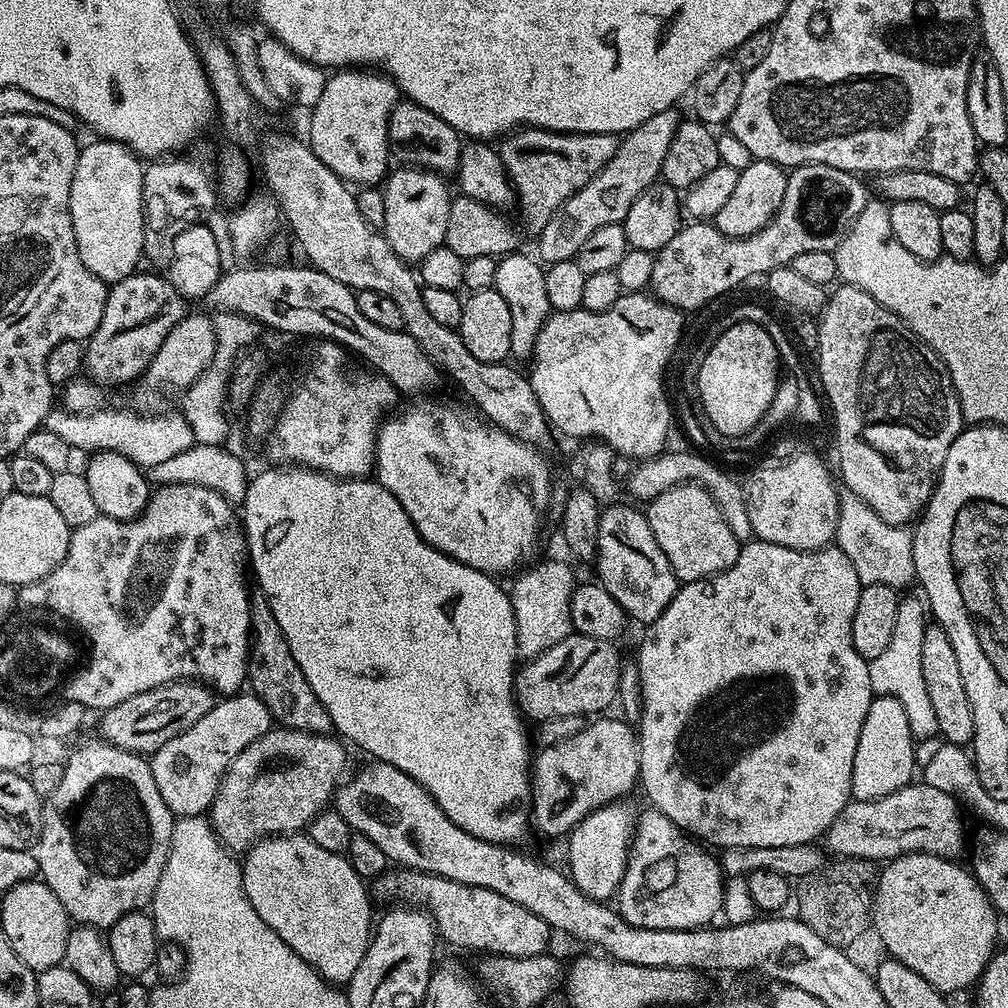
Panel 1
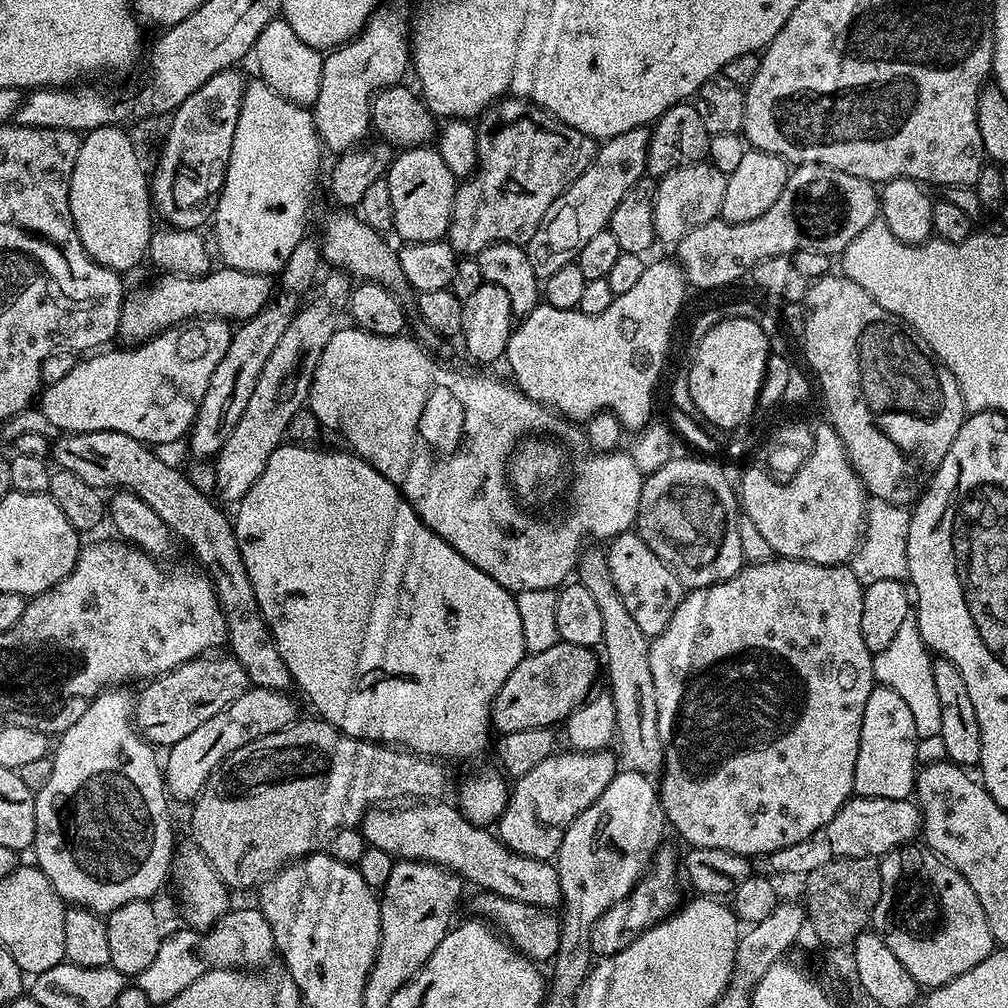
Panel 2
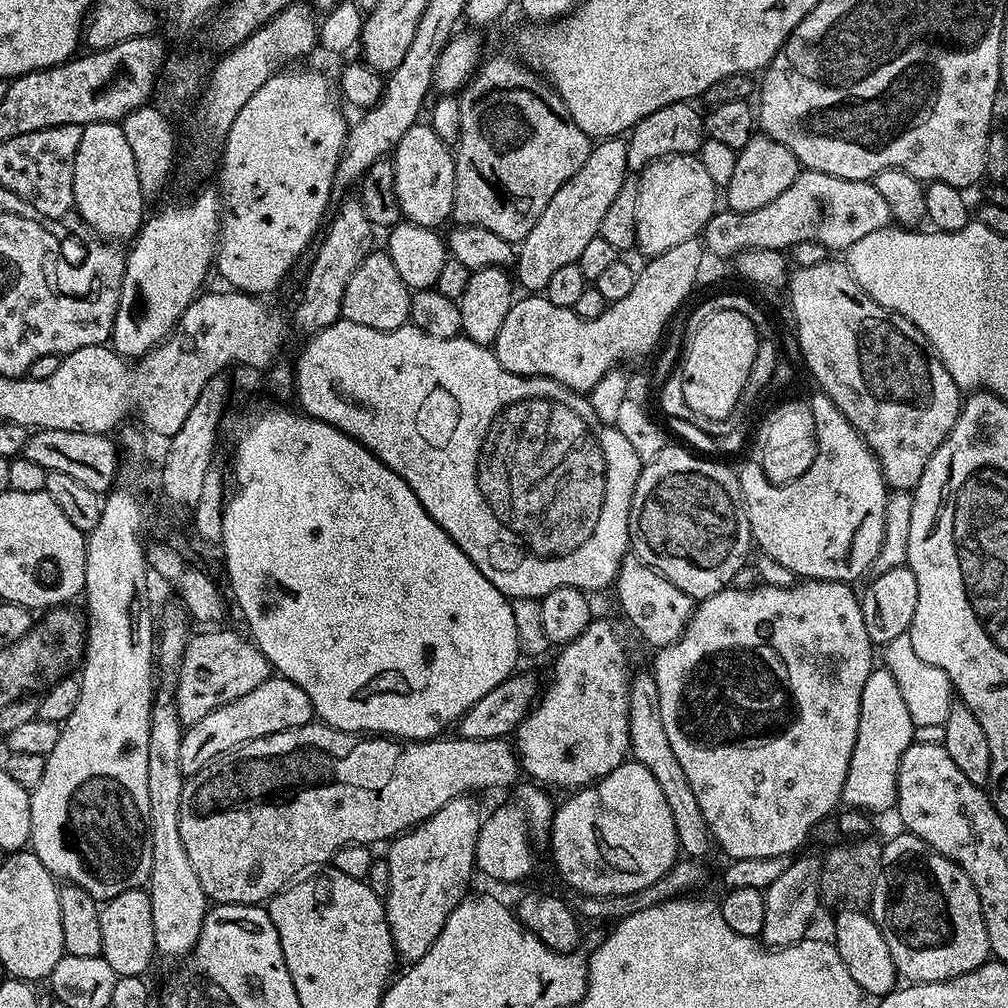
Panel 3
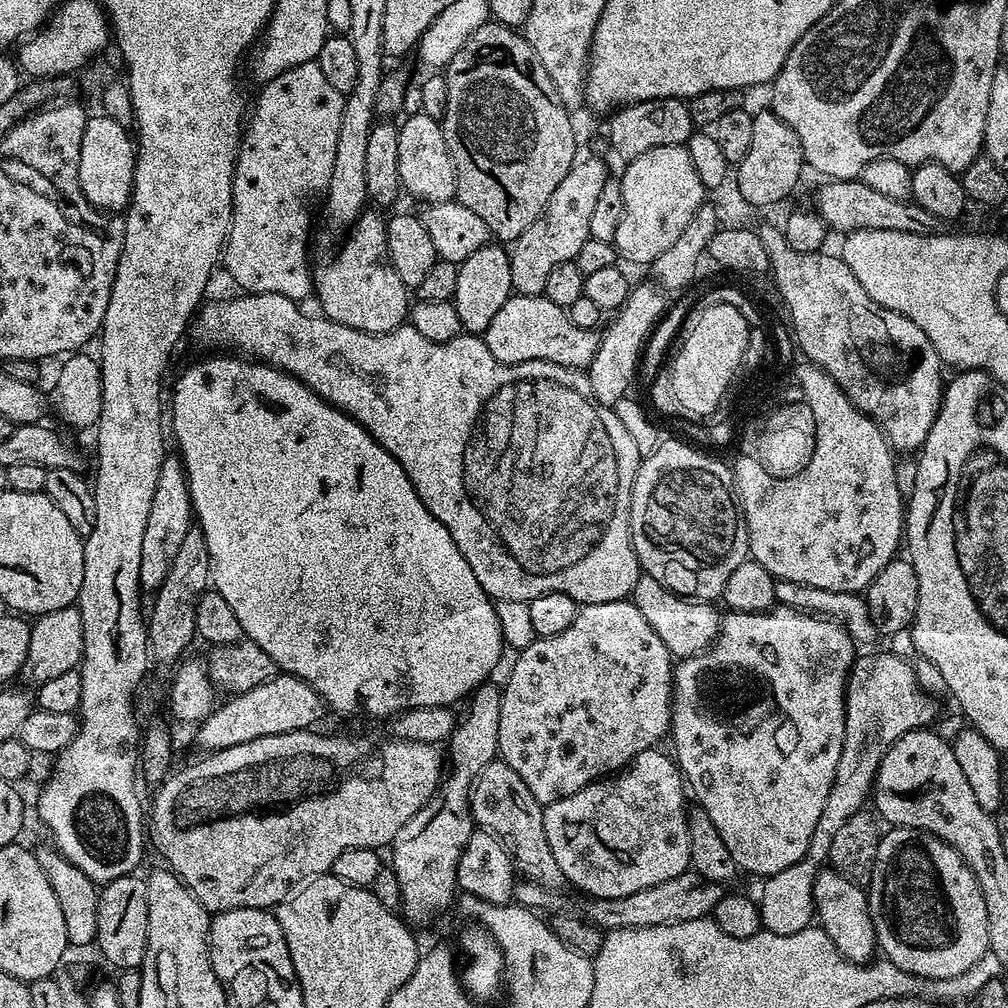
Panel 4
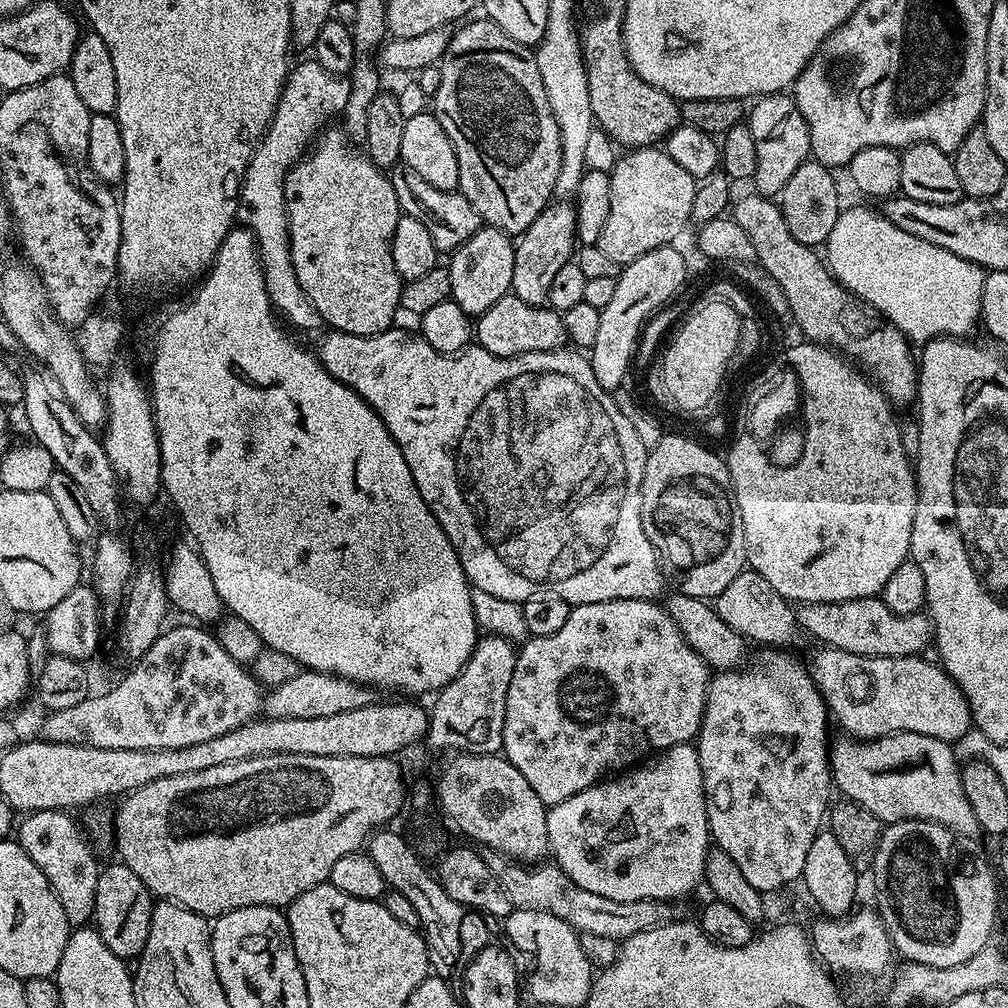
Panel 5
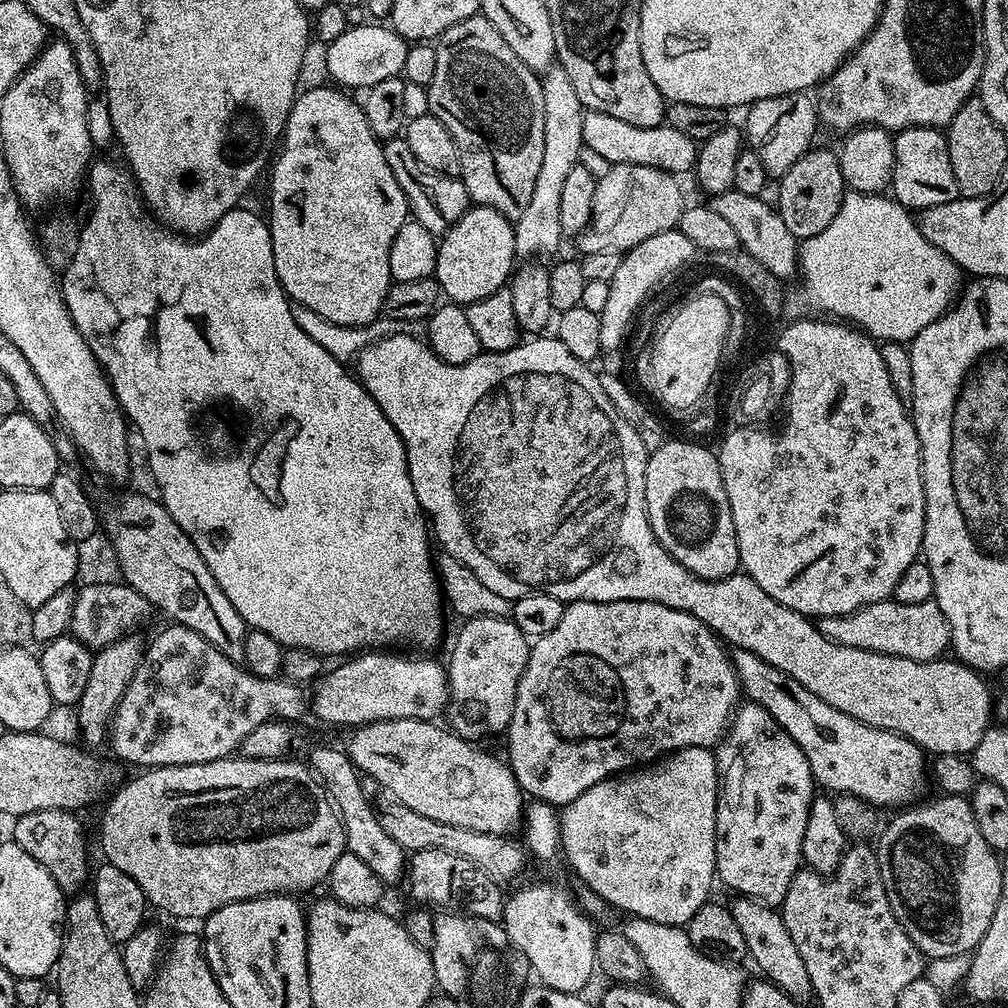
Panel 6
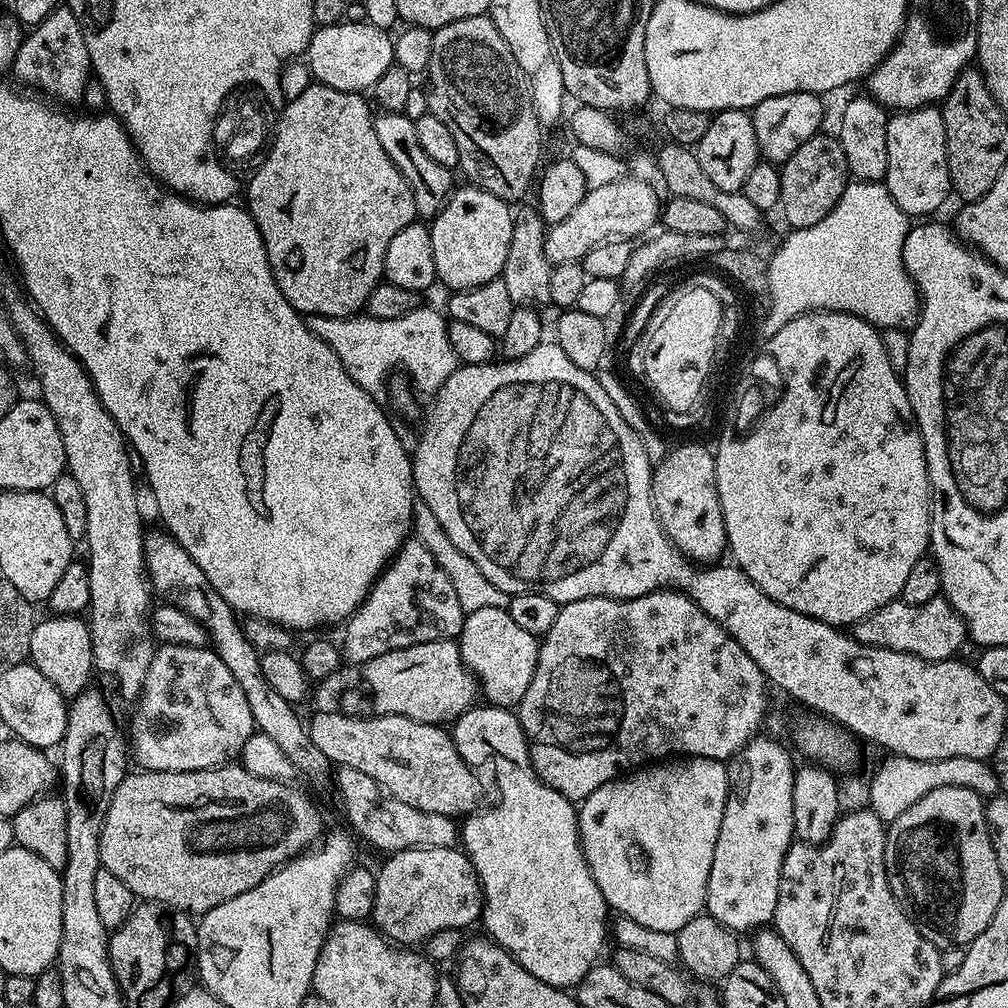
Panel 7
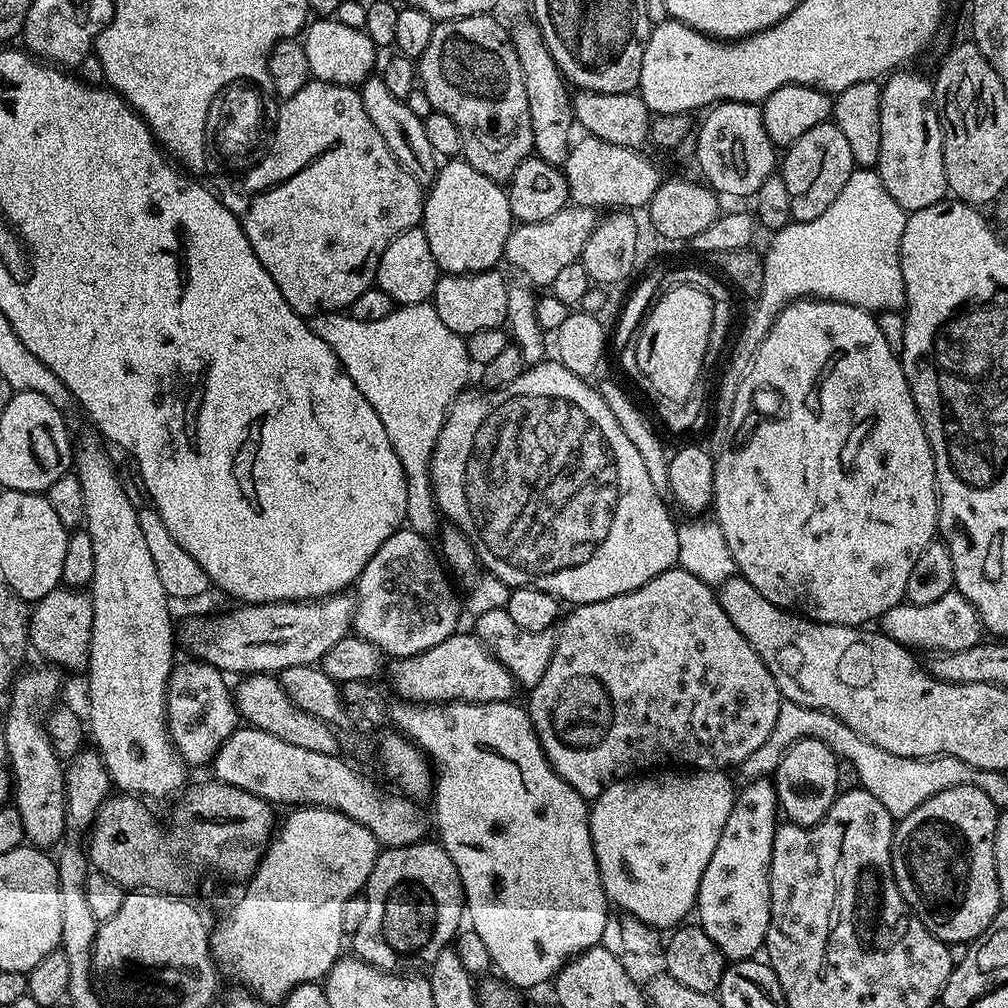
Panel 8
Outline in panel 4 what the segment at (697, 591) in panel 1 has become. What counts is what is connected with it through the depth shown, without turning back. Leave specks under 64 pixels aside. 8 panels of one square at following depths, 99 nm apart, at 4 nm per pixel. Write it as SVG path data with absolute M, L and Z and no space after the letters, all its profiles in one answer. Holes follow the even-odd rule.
M773 606L763 612L725 611L720 621L720 635L701 655L704 664L724 660L724 664L764 668L764 676L776 684L776 696L780 696L780 704L784 704L784 712L788 712L788 720L784 720L784 728L776 728L776 736L772 736L772 732L736 736L736 732L728 732L728 728L720 728L720 740L704 740L708 728L700 724L696 684L692 684L700 660L690 656L675 665L670 740L672 744L680 740L680 750L674 754L674 759L677 764L684 760L680 770L682 773L688 768L682 774L687 787L691 795L692 792L696 795L695 803L710 814L710 822L714 822L718 834L722 834L722 842L726 842L730 854L734 854L737 869L744 871L745 868L759 878L767 878L778 874L778 870L794 866L803 858L810 846L810 834L814 834L814 826L818 826L818 818L822 818L822 806L826 806L826 794L830 794L838 770L838 758L842 758L842 742L846 734L844 691L848 685L848 673L858 659L858 645L847 630L833 620L797 608Z

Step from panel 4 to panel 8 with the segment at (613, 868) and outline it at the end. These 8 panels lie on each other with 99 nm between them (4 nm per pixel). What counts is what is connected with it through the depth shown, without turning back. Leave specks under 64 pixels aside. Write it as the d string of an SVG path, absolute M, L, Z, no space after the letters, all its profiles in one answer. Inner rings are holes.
M660 770L655 774L637 774L626 780L614 782L606 790L602 790L602 794L591 801L588 821L590 822L590 834L592 835L592 845L594 846L594 854L598 862L598 870L602 878L602 886L604 892L608 896L609 901L613 905L616 904L621 909L621 913L638 918L642 922L646 922L651 928L657 930L672 930L681 922L689 919L690 913L696 907L696 895L698 894L698 886L702 882L702 874L706 870L706 862L710 862L710 854L714 854L714 850L718 846L718 838L722 838L722 830L726 826L726 818L730 818L730 810L736 802L738 795L737 789L732 789L732 780L727 771L724 770L676 770L680 772L668 772L672 770Z

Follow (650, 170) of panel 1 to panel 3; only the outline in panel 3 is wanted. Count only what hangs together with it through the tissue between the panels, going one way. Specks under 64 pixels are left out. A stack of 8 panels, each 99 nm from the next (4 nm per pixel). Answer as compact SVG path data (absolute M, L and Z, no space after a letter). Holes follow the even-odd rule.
M601 139L593 147L586 162L582 162L582 170L578 170L578 174L567 180L562 190L550 198L550 206L542 210L542 218L534 222L534 230L530 230L530 234L519 241L514 256L514 280L519 287L521 284L525 288L525 293L543 293L550 277L562 266L577 263L590 238L600 234L606 209L613 204L618 190L622 190L622 182L629 179L627 153L628 146L623 139Z

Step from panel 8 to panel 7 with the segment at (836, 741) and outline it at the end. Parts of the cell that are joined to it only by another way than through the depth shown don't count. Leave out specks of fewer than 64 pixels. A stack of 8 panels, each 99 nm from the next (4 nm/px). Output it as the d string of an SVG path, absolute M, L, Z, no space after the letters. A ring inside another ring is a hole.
M895 754L885 755L885 760L876 768L876 773L867 781L871 811L879 820L891 822L897 820L918 798L938 790L942 786L962 786L975 788L987 798L994 792L994 772L983 760L974 758L942 758L941 760L915 760Z

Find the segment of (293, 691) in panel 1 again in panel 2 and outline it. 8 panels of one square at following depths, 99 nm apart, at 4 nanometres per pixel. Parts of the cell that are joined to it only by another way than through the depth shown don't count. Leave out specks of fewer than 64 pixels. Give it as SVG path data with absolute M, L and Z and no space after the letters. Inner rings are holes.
M61 434L51 445L50 460L56 468L70 470L70 474L95 488L138 494L138 498L142 498L146 506L150 506L150 510L166 522L173 537L184 539L185 546L196 555L195 563L212 581L228 627L227 647L232 647L229 648L231 655L236 657L242 670L246 670L249 685L275 692L288 692L293 687L290 670L286 670L286 662L282 662L282 654L278 654L278 646L254 598L254 588L250 586L250 576L246 574L246 566L242 562L242 550L238 550L233 521L224 517L225 509L209 493L195 488L180 468L166 466L166 462L162 462L162 458L158 458L149 445L143 440L130 438L130 434Z

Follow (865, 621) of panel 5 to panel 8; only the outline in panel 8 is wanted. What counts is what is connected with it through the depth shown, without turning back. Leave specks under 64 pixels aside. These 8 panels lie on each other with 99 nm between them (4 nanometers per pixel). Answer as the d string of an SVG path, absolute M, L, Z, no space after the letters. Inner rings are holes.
M955 590L942 594L942 598L938 598L938 602L926 602L926 606L901 602L898 606L886 610L886 614L881 616L878 621L878 628L884 635L889 636L894 642L904 645L905 648L909 650L925 648L928 654L947 654L958 650L970 650L982 640L982 625L974 606L961 592Z

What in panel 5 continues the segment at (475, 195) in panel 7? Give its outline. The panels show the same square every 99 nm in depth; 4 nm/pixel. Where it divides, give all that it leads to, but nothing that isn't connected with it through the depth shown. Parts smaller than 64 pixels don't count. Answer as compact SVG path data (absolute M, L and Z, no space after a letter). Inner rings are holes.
M481 226L462 246L451 253L446 267L450 274L451 299L466 310L470 317L481 316L498 298L509 295L514 278L514 254L516 246L513 237L497 228Z

